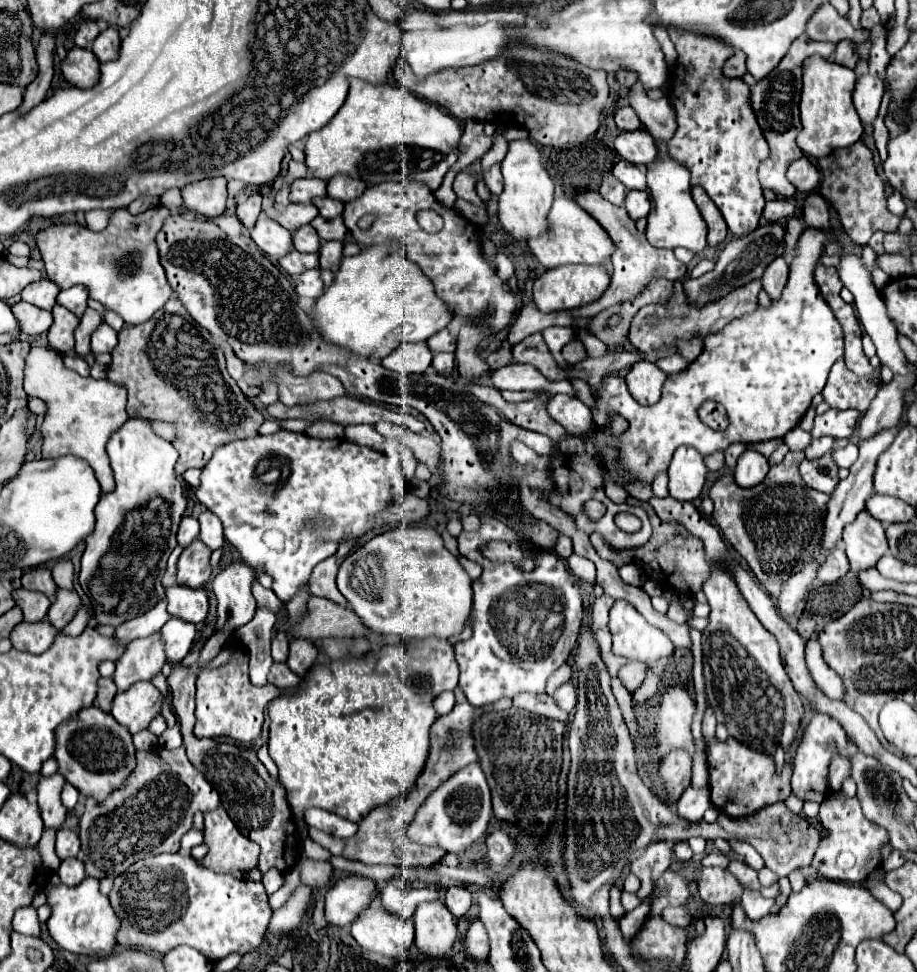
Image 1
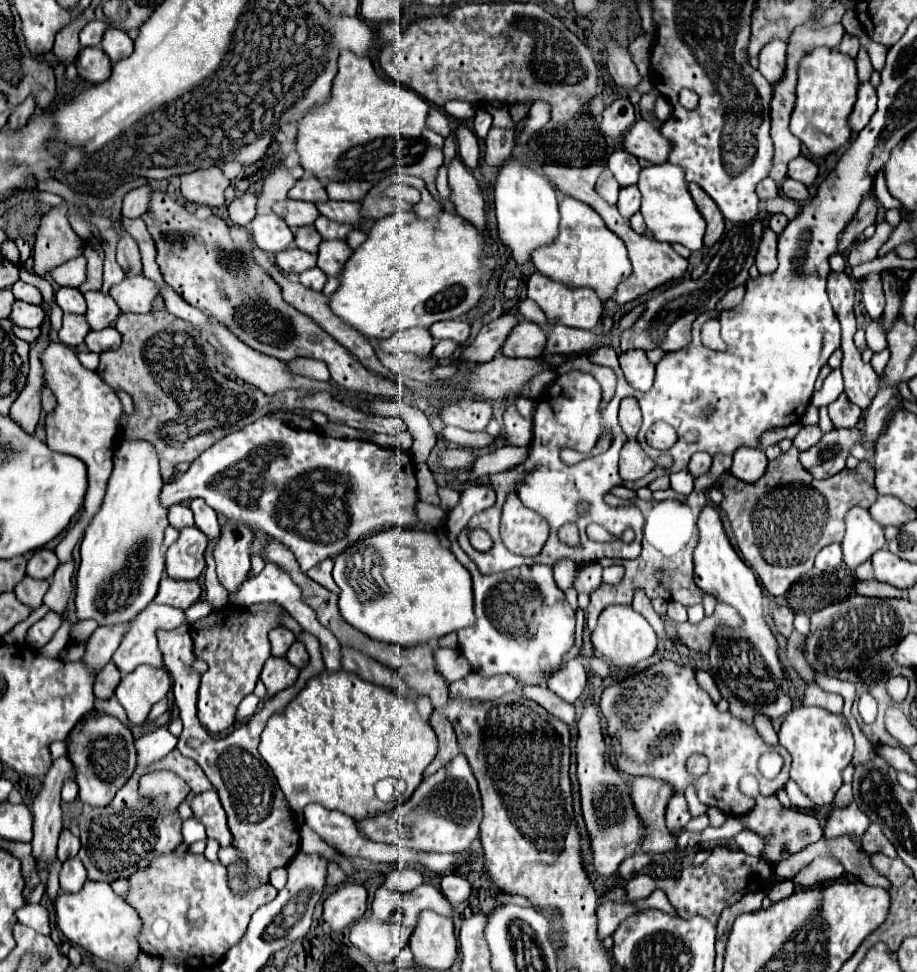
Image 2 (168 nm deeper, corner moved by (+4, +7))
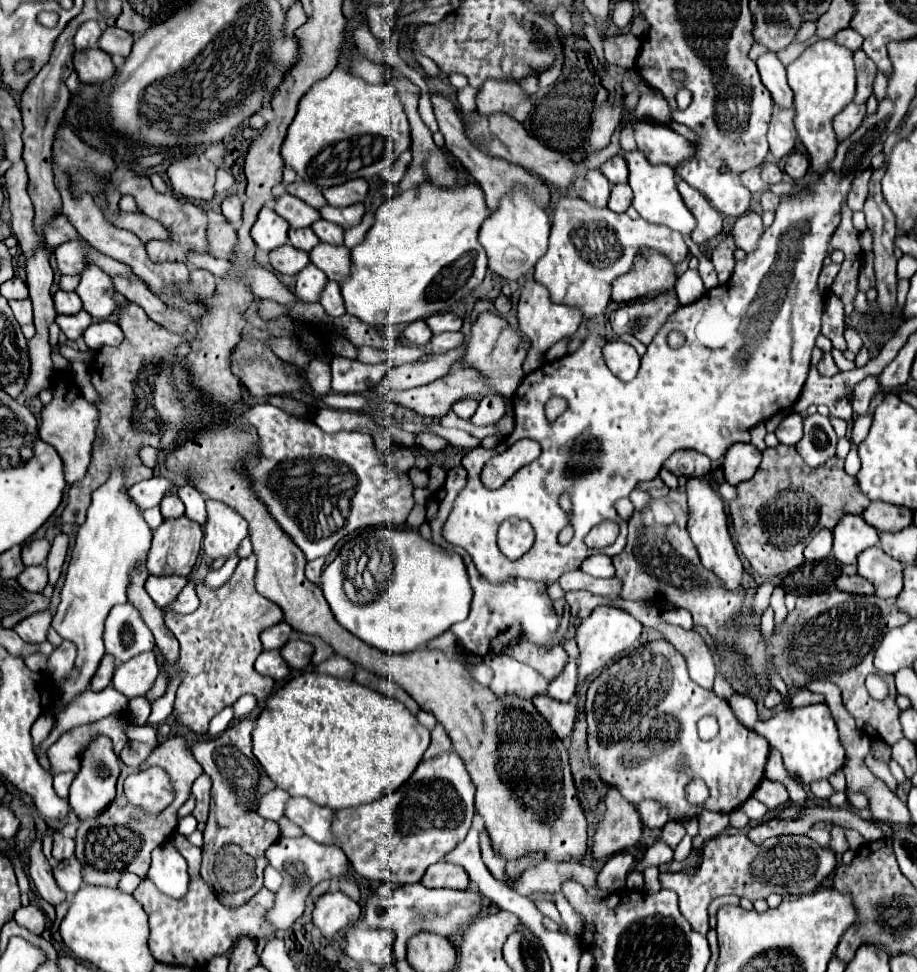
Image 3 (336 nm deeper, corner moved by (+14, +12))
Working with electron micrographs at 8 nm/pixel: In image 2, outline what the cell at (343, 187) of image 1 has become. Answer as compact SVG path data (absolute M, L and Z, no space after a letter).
M328 182L326 192L330 200L360 202L368 194L370 188L372 188L370 182Z

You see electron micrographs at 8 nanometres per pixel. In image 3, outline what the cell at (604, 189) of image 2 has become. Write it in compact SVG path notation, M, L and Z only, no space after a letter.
M598 169L586 171L574 181L574 193L594 207L606 207L610 197L610 183Z

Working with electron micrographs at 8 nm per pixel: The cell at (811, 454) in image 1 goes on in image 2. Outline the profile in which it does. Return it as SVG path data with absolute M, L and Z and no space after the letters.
M804 426L792 440L792 444L802 452L802 450L808 450L812 448L818 440L822 438L822 430L818 426Z

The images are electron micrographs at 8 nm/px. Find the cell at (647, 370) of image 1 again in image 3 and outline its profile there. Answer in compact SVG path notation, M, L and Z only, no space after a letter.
M614 339L604 345L602 353L604 353L606 365L618 379L632 381L636 377L640 369L640 357L632 345L624 343L622 339Z

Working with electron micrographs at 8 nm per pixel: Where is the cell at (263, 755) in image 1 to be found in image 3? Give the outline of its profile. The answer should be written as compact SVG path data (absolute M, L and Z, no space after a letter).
M262 651L256 659L256 671L272 679L284 679L290 669L278 651Z

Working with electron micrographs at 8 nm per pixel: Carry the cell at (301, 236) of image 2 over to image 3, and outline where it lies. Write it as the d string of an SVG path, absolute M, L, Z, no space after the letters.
M302 227L302 229L290 229L288 231L288 237L290 237L290 243L296 247L296 249L302 249L302 251L310 251L314 249L320 239L314 235L314 231L310 227Z

